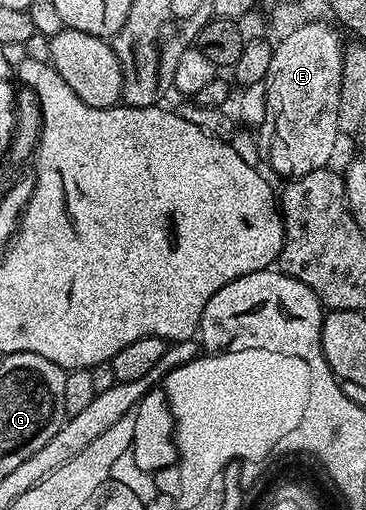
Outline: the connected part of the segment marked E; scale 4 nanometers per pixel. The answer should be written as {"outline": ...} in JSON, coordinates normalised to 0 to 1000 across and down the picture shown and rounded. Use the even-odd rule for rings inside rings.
{"outline":[[[893,41],[833,43],[795,63],[776,63],[740,100],[735,139],[724,153],[730,227],[740,245],[740,278],[727,278],[724,308],[740,314],[740,331],[773,351],[831,347],[869,331],[891,331],[907,320],[915,282],[932,275],[926,257],[926,212],[932,210],[932,135],[940,88],[926,75],[929,59]]]}

